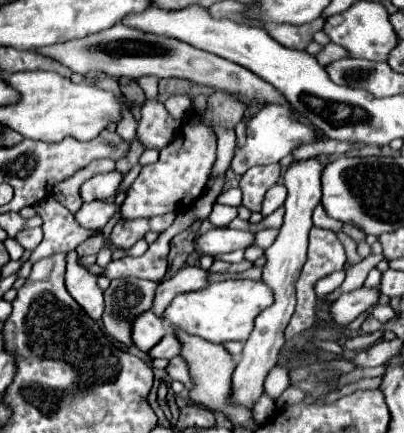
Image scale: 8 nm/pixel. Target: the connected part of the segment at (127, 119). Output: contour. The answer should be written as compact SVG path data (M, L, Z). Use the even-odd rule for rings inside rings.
M123 106L121 111L122 120L117 124L116 133L129 143L132 142L136 136L137 122L135 121L131 110Z

